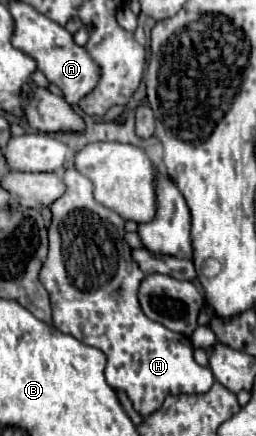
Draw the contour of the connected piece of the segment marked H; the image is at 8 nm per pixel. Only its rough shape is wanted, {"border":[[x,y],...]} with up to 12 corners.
{"border":[[65,169],[39,275],[53,327],[107,355],[143,417],[207,393],[189,337],[145,317],[125,221]]}

